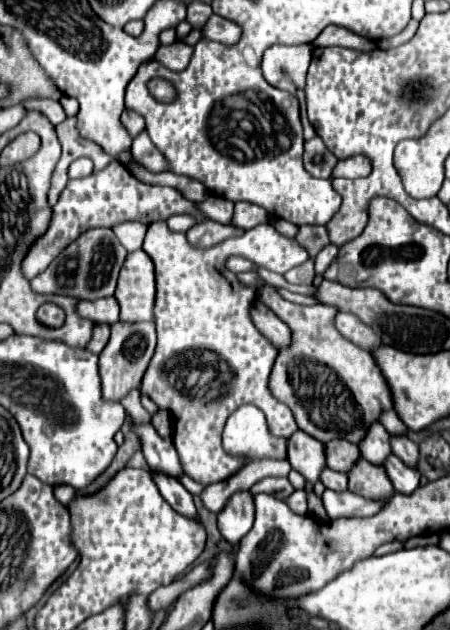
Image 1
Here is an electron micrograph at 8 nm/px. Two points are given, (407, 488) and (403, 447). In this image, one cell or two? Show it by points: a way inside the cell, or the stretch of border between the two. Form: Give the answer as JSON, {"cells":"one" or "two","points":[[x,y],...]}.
{"cells":"two","points":[[392,455],[398,456],[407,466],[417,469]]}

